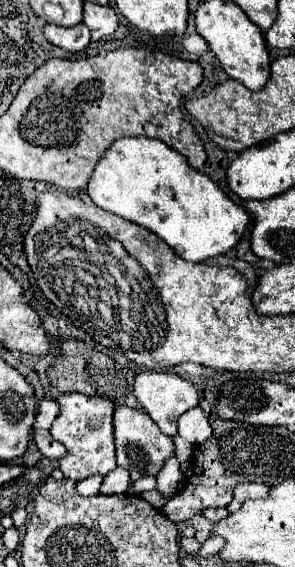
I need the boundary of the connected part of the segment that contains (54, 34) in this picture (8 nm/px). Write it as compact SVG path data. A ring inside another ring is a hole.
M45 24L43 34L51 44L55 44L63 50L69 50L69 52L83 50L91 40L89 28L85 24L77 24L77 26L71 26L71 28L63 28L63 26L57 26L57 24Z

